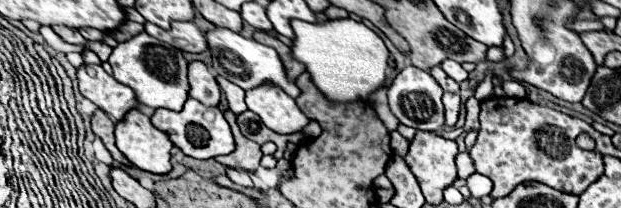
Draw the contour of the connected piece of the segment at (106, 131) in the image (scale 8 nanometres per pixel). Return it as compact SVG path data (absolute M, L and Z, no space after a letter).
M101 109L93 115L93 119L91 119L91 127L93 127L93 133L103 141L103 145L107 147L107 151L111 153L111 157L117 161L117 163L121 163L121 165L131 165L123 155L121 155L121 151L117 151L117 147L115 147L115 137L113 137L113 121L109 119L109 115L107 113L103 113Z

